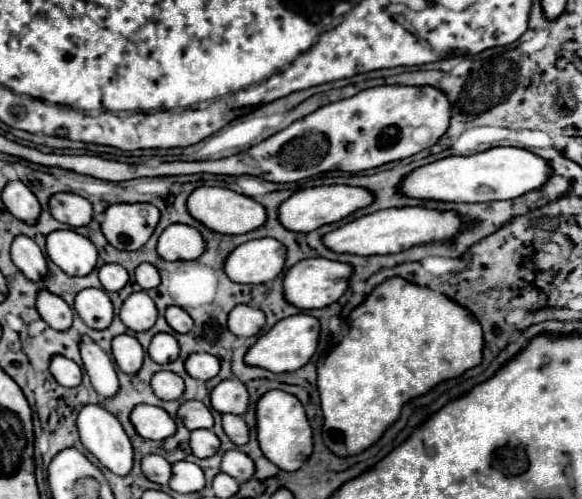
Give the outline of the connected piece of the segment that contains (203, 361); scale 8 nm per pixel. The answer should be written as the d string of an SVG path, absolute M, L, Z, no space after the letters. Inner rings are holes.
M192 353L188 355L184 367L190 377L206 381L206 379L212 379L220 371L220 361L208 353Z

